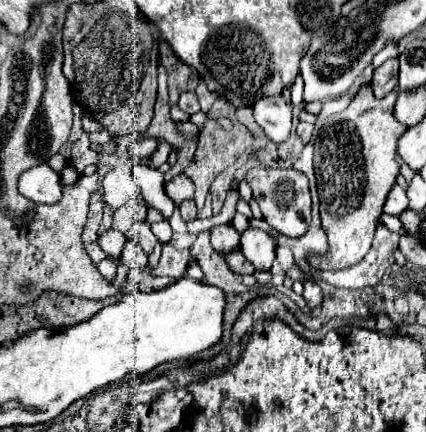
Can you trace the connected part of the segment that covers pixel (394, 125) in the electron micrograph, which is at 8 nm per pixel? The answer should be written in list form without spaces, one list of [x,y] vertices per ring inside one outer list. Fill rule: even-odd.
[[[363,84],[353,98],[353,102],[335,116],[329,116],[325,124],[319,128],[315,136],[315,178],[317,178],[317,192],[321,200],[321,224],[329,238],[329,258],[327,264],[315,264],[315,268],[333,268],[343,270],[359,264],[363,256],[371,248],[371,240],[375,234],[375,228],[379,224],[379,216],[383,212],[383,204],[387,200],[387,194],[391,186],[395,184],[395,178],[399,174],[399,164],[395,162],[397,156],[397,140],[405,134],[407,126],[399,124],[393,118],[393,106],[397,100],[397,92],[393,90],[385,98],[375,98],[369,84]]]

